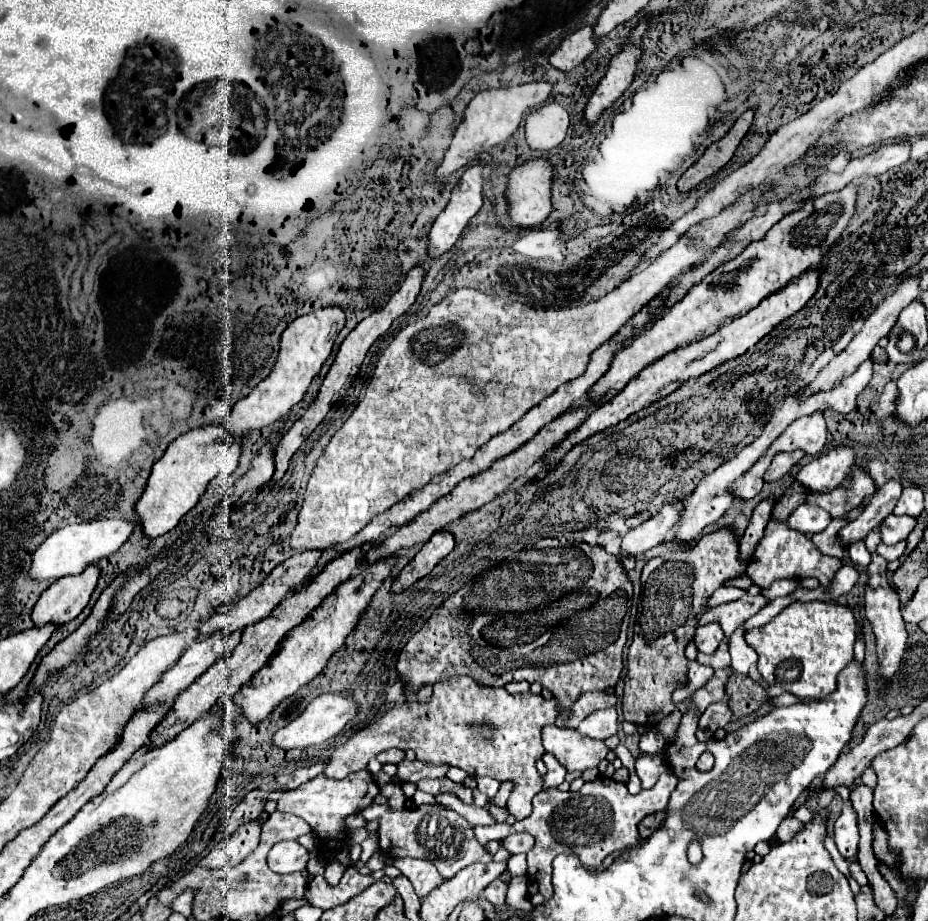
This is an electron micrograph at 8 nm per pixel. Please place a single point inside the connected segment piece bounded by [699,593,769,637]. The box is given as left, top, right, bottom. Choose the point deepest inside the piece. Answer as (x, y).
(730, 616)

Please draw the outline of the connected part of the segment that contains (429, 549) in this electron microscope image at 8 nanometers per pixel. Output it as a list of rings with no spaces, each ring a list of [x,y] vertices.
[[[439,531],[433,533],[431,539],[421,547],[421,551],[405,565],[405,569],[399,573],[393,591],[401,591],[409,585],[413,585],[415,581],[419,581],[421,577],[425,577],[445,555],[449,555],[455,547],[455,539],[449,531]]]

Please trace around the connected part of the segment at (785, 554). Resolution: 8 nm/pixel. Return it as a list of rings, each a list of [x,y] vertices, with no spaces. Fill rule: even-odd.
[[[769,521],[769,525],[765,527],[765,535],[759,541],[759,545],[749,561],[747,575],[761,589],[767,589],[777,579],[805,579],[805,577],[817,577],[821,581],[821,585],[827,585],[841,565],[843,565],[841,559],[819,553],[815,549],[815,545],[803,533],[787,529],[785,523]]]

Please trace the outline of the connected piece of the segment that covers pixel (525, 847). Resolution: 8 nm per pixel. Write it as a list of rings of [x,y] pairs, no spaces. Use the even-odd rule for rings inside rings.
[[[513,833],[513,835],[505,837],[505,839],[501,841],[501,845],[503,845],[511,855],[515,855],[515,853],[527,853],[527,851],[535,845],[535,839],[533,839],[529,833]]]

